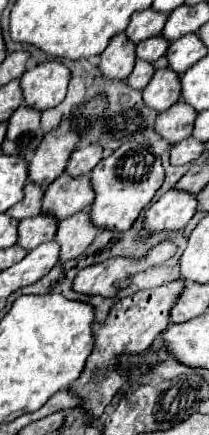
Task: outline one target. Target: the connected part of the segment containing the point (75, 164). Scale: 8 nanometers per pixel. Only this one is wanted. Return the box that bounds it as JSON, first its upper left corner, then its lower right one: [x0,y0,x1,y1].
[66,144,102,176]

